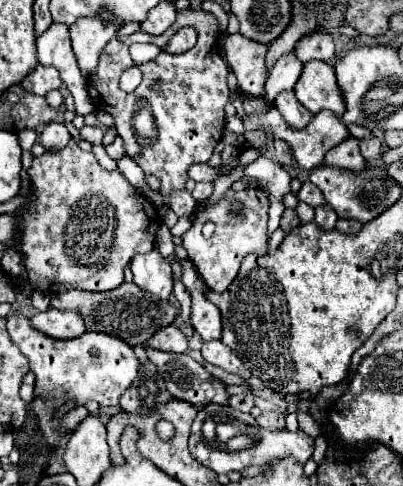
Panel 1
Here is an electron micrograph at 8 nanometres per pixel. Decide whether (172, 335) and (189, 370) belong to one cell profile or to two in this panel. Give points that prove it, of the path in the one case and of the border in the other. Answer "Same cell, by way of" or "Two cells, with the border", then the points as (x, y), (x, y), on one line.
Two cells, with the border (146, 345), (149, 348), (165, 352), (187, 353)

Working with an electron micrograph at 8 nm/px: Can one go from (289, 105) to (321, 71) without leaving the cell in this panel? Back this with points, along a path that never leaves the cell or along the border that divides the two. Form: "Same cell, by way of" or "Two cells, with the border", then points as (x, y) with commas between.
Two cells, with the border (294, 91), (297, 100), (299, 100), (299, 102), (309, 112), (311, 112), (311, 114), (314, 115)

